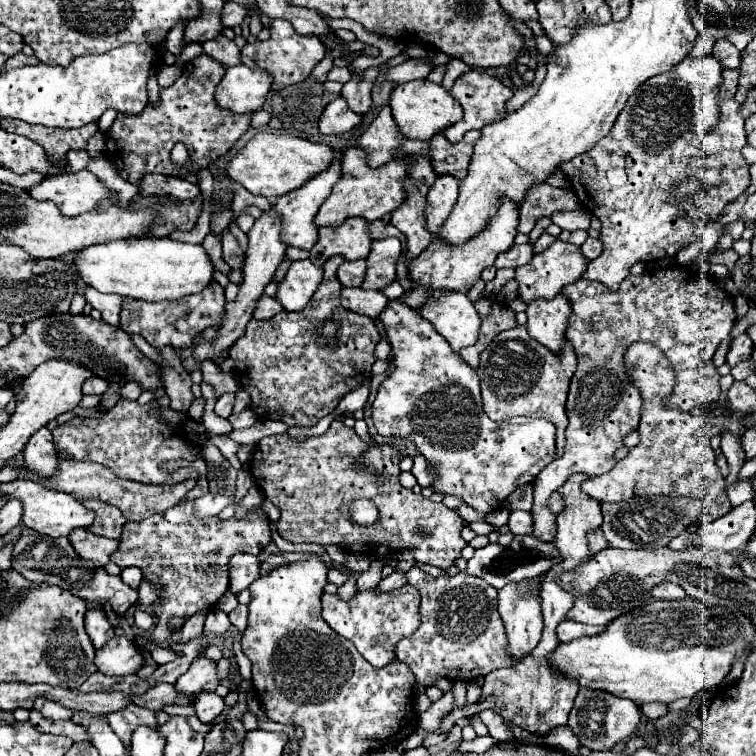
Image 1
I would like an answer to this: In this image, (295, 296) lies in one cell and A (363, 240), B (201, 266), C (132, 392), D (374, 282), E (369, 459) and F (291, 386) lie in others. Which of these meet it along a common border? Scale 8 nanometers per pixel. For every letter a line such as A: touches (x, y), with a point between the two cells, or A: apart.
A: touches (314, 263)
B: apart
C: apart
D: apart
E: apart
F: touches (310, 298)

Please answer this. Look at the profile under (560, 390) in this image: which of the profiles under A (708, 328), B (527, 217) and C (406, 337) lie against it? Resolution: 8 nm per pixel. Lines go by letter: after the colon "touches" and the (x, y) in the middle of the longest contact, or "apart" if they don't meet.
A: touches (566, 396)
B: apart
C: touches (514, 416)

